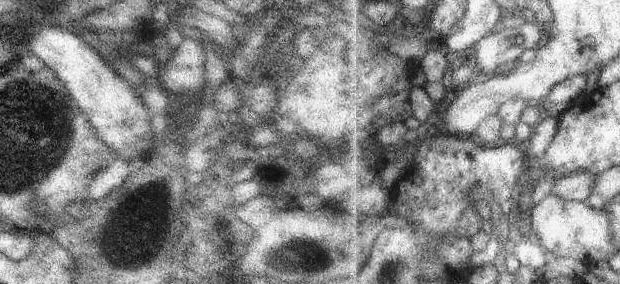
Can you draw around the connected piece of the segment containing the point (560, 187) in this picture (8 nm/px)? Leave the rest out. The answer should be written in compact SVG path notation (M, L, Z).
M577 171L571 175L560 178L551 191L552 195L559 195L561 199L586 201L591 197L599 174L593 171Z

